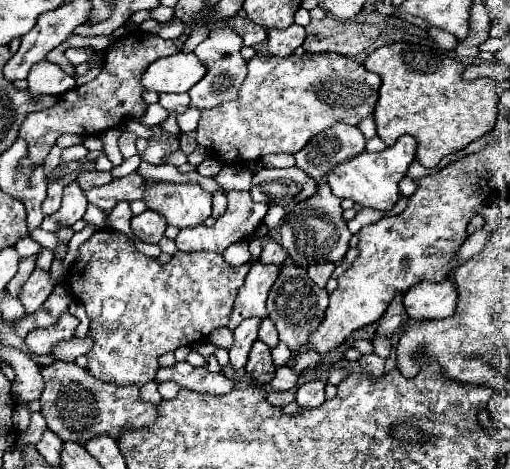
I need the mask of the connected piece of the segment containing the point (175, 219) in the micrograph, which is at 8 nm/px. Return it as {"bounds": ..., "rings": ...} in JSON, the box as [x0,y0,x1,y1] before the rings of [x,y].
{"bounds":[142,182,212,228],"rings":[[[152,182],[144,190],[142,200],[150,210],[156,210],[166,218],[170,226],[186,228],[202,224],[212,210],[212,194],[200,184],[172,184]]]}

